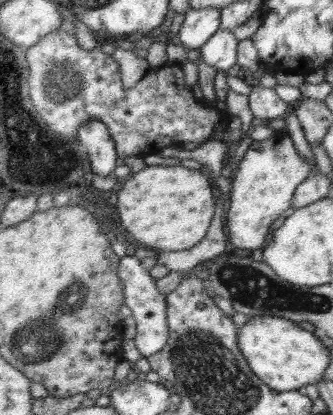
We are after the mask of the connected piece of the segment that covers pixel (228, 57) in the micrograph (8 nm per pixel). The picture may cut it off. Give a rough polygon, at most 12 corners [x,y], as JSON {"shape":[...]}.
{"shape":[[218,29],[198,50],[218,71],[237,63],[232,30]]}

